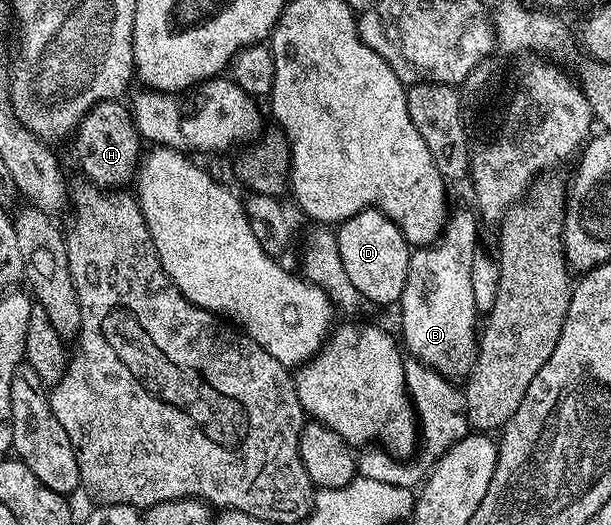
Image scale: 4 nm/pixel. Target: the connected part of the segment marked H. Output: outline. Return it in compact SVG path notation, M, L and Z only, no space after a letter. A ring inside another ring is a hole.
M105 99L92 109L78 122L77 131L73 132L74 155L78 158L78 167L83 171L85 178L97 187L103 189L122 189L127 186L126 182L135 178L138 164L144 154L144 143L138 131L134 128L134 117L129 106L126 107L118 99Z

